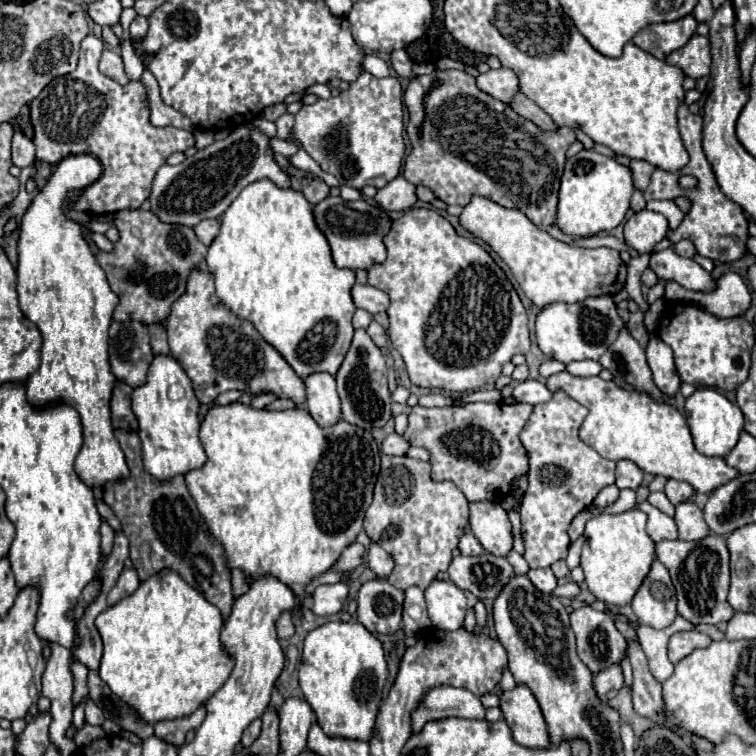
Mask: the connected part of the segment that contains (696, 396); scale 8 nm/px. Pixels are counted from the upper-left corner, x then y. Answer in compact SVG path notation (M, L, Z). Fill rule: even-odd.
M698 388L690 398L686 398L686 420L694 438L694 446L704 456L726 458L744 430L742 410L714 388Z

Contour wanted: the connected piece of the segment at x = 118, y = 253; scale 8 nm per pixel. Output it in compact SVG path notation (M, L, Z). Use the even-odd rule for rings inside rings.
M122 210L116 214L120 240L112 252L98 252L96 260L106 272L112 292L120 298L120 308L114 312L116 322L138 320L146 326L164 326L172 304L184 294L190 272L206 258L208 248L196 240L192 228L176 224L160 224L148 210Z

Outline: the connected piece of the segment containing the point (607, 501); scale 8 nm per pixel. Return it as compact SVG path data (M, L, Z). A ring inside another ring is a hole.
M610 484L598 492L598 496L590 504L590 508L608 508L618 500L618 494L620 494L620 490L614 484Z

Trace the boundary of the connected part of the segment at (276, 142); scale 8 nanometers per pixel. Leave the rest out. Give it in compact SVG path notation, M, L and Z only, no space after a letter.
M272 138L272 140L270 140L270 146L272 146L274 152L280 152L280 154L284 154L284 156L296 154L296 150L298 150L294 144L290 144L290 142L286 142L286 140L280 140L280 138Z

